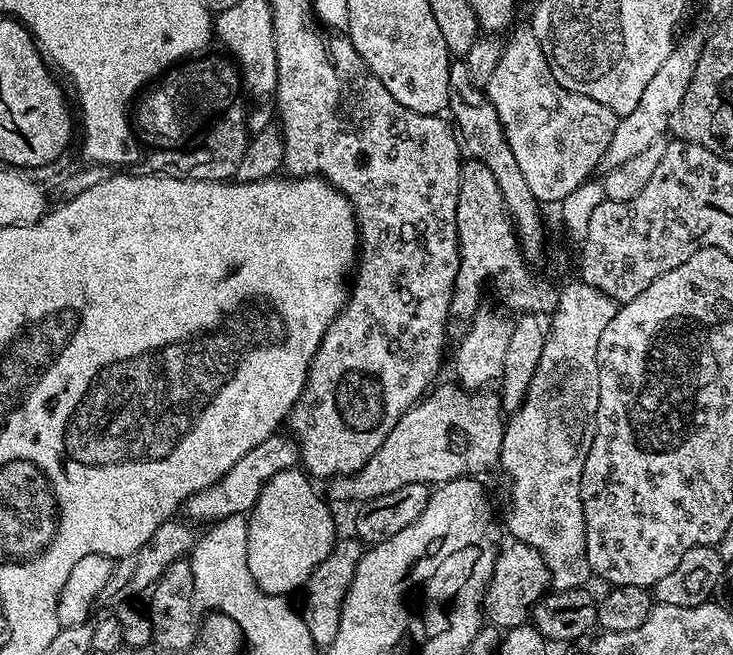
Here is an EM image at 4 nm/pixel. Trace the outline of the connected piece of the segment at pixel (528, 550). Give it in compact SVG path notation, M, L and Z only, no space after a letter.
M508 542L497 551L494 570L484 589L482 616L491 627L507 630L520 624L529 623L532 607L549 591L546 562L542 562L542 554L530 546L519 542Z

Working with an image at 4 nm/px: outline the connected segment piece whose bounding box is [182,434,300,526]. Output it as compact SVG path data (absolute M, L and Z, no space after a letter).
M277 434L266 438L246 458L238 458L234 462L232 469L218 482L206 486L206 490L198 490L184 505L182 512L185 512L189 521L201 520L204 526L211 525L218 520L225 520L231 516L244 516L251 512L252 507L256 505L258 494L262 492L262 486L274 478L274 474L282 474L282 470L290 470L300 464L300 447L296 441L288 434Z

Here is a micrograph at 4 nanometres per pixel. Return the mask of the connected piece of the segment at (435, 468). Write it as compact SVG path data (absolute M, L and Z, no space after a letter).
M457 383L444 384L429 391L426 397L406 412L386 436L382 446L374 453L362 470L349 476L338 476L331 481L326 491L329 501L356 500L363 502L381 497L401 486L426 484L439 486L446 481L459 480L481 475L499 463L504 426L506 423L499 395L491 392L471 392Z

